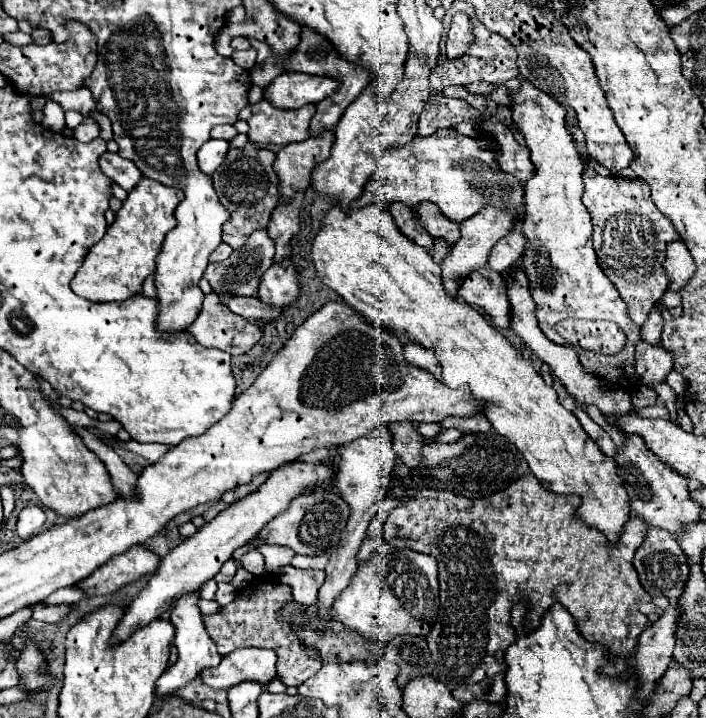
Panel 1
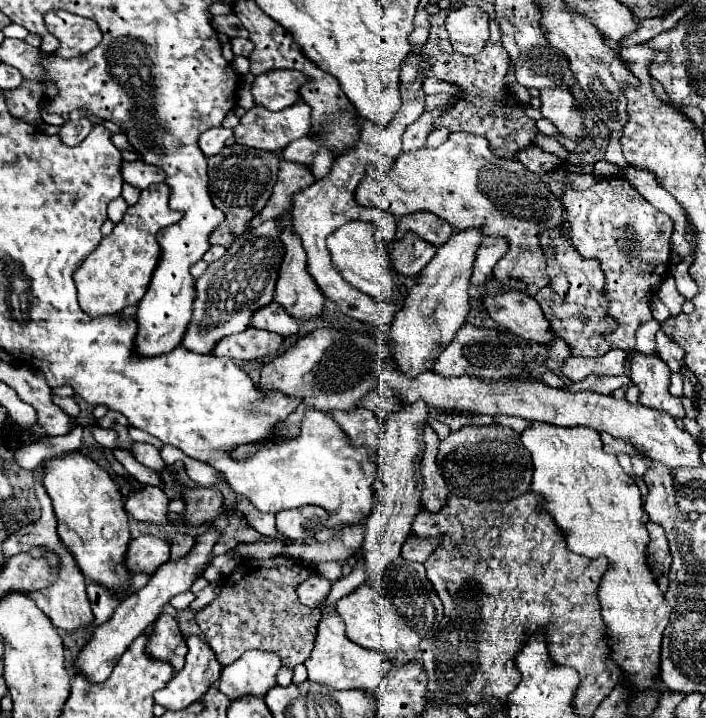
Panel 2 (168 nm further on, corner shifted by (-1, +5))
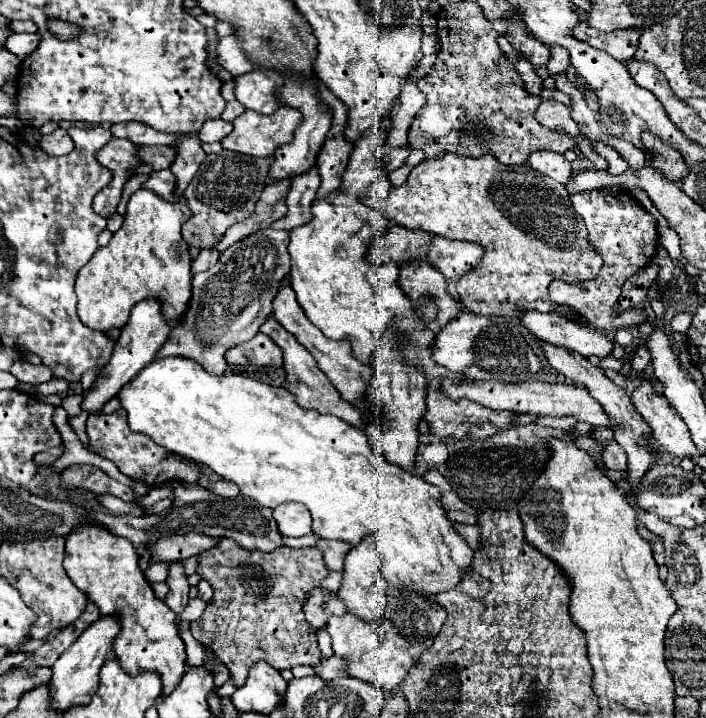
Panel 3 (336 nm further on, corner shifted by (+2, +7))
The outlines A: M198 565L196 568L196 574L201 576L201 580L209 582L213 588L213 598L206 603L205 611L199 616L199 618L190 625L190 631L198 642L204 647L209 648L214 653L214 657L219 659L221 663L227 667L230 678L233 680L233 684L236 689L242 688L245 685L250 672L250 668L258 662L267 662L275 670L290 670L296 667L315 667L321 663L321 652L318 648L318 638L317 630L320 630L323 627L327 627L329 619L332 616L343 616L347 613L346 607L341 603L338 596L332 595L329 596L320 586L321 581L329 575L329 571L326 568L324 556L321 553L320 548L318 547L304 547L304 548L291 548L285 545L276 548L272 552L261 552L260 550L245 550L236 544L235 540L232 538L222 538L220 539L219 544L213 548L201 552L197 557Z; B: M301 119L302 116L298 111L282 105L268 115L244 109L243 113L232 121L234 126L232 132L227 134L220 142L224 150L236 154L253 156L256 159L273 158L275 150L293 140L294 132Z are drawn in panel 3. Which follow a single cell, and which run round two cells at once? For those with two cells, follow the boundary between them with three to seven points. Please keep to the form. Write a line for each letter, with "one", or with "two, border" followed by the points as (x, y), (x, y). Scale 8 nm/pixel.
A: two, border (318, 587), (309, 594), (302, 606), (306, 621), (315, 632)
B: one

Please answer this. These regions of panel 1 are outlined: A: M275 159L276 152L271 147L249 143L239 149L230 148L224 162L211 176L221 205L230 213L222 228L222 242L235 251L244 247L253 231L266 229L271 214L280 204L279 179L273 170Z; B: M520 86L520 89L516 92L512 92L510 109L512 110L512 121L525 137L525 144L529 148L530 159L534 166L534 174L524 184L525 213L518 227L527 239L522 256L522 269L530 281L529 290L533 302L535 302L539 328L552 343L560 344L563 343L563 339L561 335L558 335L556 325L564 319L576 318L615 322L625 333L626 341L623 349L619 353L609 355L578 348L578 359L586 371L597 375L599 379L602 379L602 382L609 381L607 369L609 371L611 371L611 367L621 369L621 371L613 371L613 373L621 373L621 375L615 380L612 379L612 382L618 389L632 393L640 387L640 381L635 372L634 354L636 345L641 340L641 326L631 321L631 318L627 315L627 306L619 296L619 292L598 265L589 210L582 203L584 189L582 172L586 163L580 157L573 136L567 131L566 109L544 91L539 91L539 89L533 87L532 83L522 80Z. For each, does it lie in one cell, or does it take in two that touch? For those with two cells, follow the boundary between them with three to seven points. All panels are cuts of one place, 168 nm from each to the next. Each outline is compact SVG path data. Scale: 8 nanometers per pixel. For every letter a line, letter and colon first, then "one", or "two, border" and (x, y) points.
A: one
B: one

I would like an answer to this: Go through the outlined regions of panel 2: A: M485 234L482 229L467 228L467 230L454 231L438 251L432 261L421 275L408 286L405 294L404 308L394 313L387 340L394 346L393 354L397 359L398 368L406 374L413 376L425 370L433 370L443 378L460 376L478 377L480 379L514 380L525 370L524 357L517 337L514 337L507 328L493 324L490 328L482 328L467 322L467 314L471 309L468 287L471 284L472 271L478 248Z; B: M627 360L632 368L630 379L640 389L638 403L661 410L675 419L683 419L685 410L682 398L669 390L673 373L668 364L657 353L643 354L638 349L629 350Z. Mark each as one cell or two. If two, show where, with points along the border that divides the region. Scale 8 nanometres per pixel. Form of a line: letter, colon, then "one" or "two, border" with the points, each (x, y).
A: two, border (466, 321), (435, 357), (432, 368)
B: one

